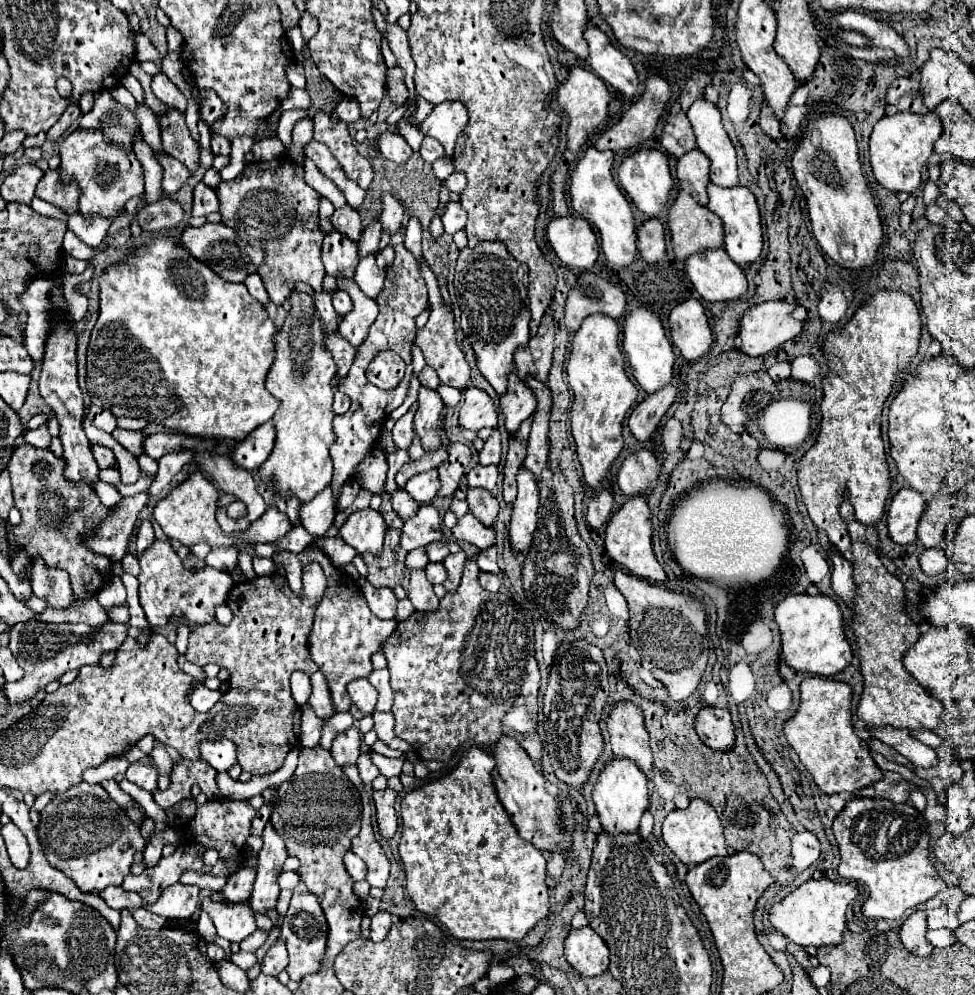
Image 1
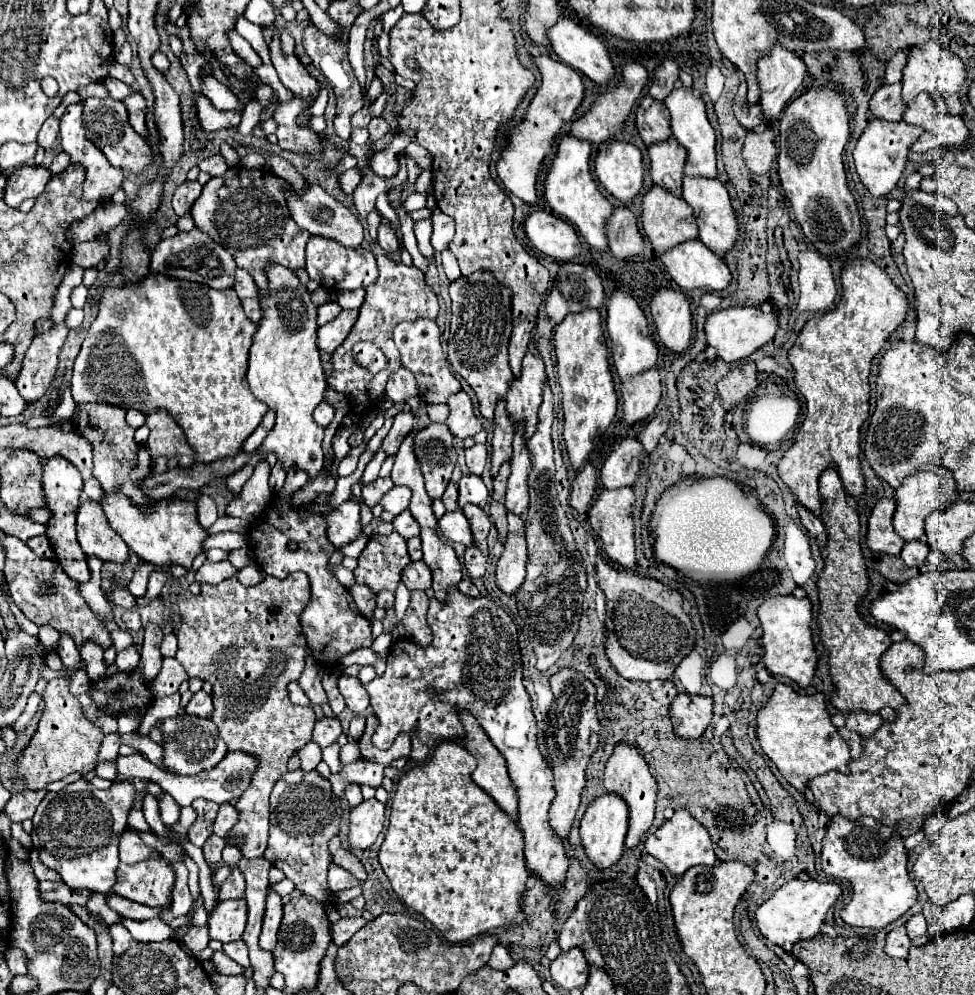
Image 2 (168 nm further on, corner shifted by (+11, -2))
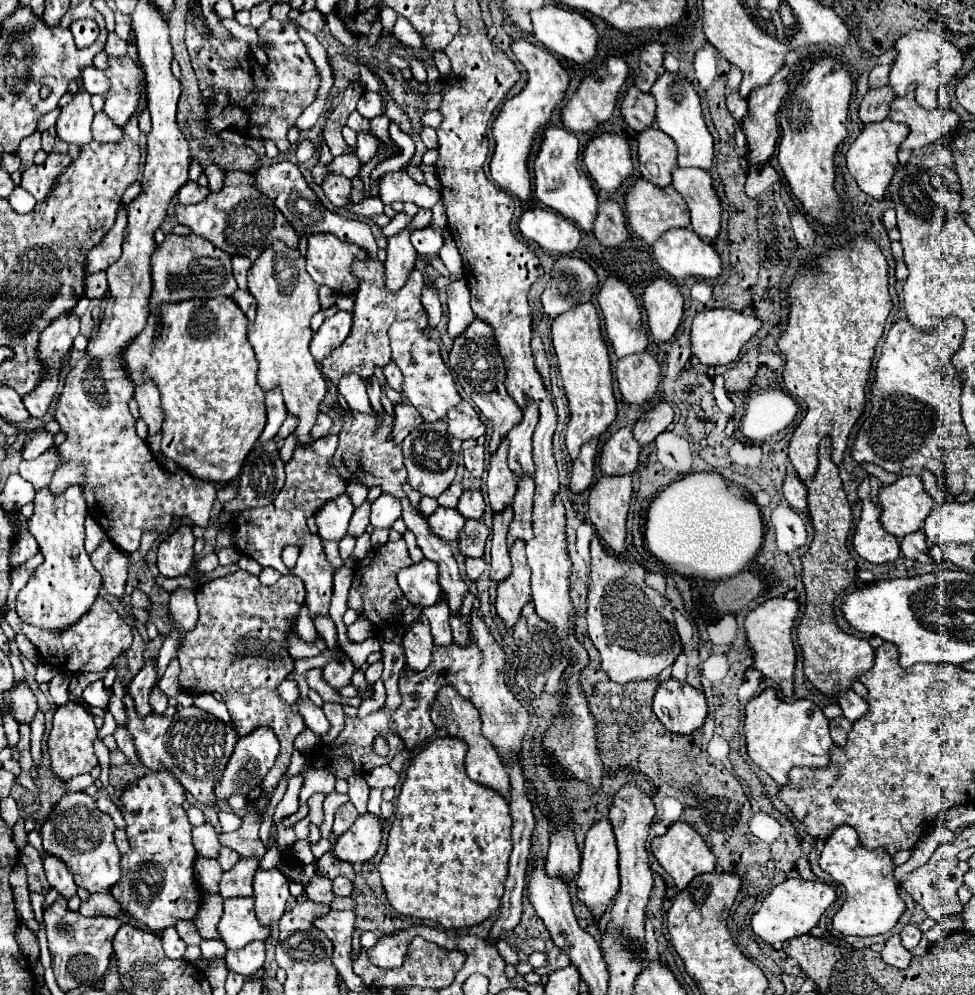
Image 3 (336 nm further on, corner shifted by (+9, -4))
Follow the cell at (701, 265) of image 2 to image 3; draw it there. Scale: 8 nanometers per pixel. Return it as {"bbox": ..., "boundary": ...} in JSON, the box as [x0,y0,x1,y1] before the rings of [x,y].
{"bbox":[653,228,721,278],"boundary":[[[689,228],[663,232],[653,244],[653,254],[659,266],[673,278],[715,278],[721,272],[721,260],[713,244],[699,240]]]}

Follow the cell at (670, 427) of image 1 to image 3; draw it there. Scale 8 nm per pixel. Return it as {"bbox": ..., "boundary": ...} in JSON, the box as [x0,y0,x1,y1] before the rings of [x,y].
{"bbox":[633,400,673,444],"boundary":[[[661,400],[657,406],[647,410],[633,426],[633,436],[639,444],[649,444],[655,440],[655,436],[673,422],[673,408]]]}

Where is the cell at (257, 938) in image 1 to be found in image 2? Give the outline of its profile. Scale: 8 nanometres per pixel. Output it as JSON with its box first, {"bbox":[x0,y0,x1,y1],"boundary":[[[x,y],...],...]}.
{"bbox":[223,940,249,966],"boundary":[[[243,940],[223,944],[223,952],[225,952],[229,958],[233,958],[235,962],[239,962],[241,966],[249,966],[249,958],[247,958],[247,944],[245,944]]]}

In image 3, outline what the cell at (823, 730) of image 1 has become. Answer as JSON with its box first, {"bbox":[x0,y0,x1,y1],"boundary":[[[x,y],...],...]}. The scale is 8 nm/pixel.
{"bbox":[745,688,833,786],"boundary":[[[765,688],[759,696],[755,696],[745,706],[745,742],[747,754],[755,766],[765,770],[779,786],[787,782],[787,772],[793,766],[807,766],[807,768],[823,768],[829,764],[829,748],[833,740],[829,736],[829,720],[823,716],[821,708],[815,706],[811,700],[797,700],[797,702],[781,702],[773,688]]]}

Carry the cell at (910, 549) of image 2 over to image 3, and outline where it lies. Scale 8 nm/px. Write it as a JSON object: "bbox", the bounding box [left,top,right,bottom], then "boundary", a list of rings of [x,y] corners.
{"bbox":[899,530,927,560],"boundary":[[[917,530],[917,532],[911,532],[911,534],[903,536],[903,538],[901,538],[901,542],[899,542],[899,546],[901,546],[903,556],[907,556],[907,558],[911,558],[911,560],[915,560],[921,552],[927,552],[925,534],[923,534],[921,530]]]}

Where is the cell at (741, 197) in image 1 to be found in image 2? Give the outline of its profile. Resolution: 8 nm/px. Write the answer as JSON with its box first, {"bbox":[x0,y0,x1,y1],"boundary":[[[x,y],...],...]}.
{"bbox":[683,178,739,256],"boundary":[[[683,178],[683,198],[687,200],[687,204],[695,210],[697,216],[697,226],[699,226],[699,240],[717,256],[727,254],[737,238],[739,238],[739,224],[737,224],[737,214],[733,210],[731,204],[731,196],[727,192],[727,188],[723,186],[723,182],[719,182],[717,178]]]}

